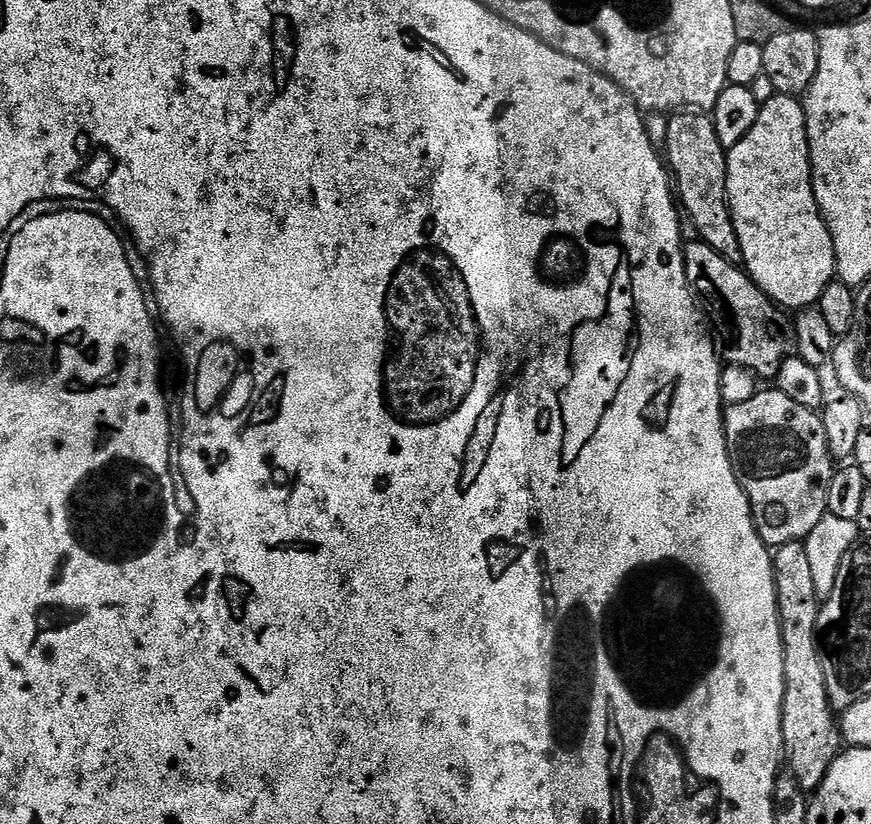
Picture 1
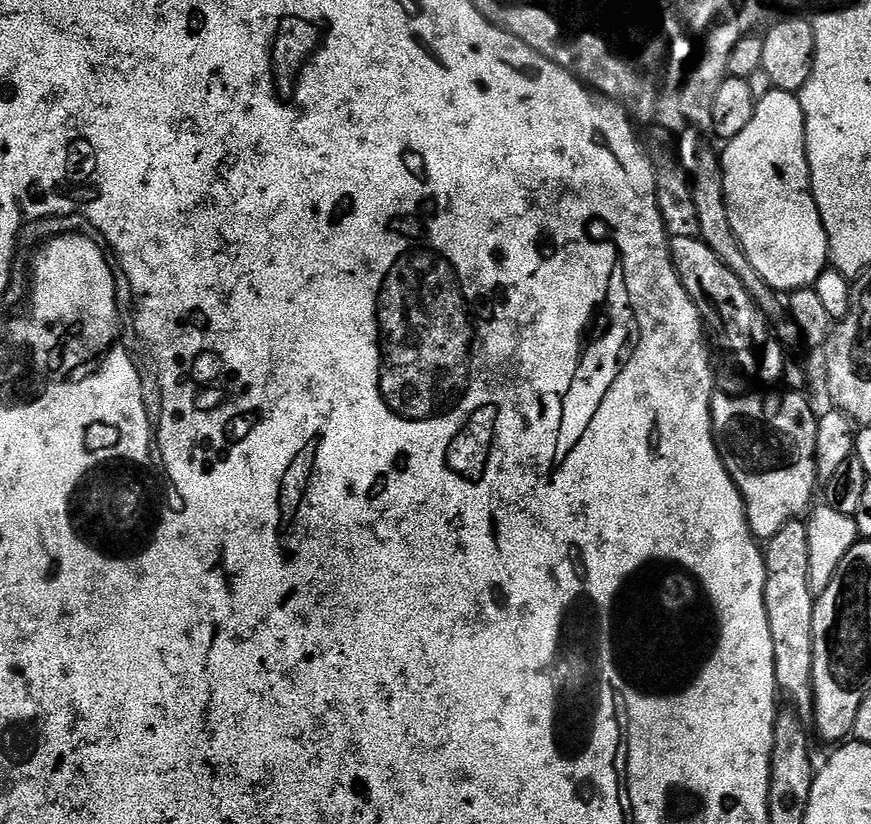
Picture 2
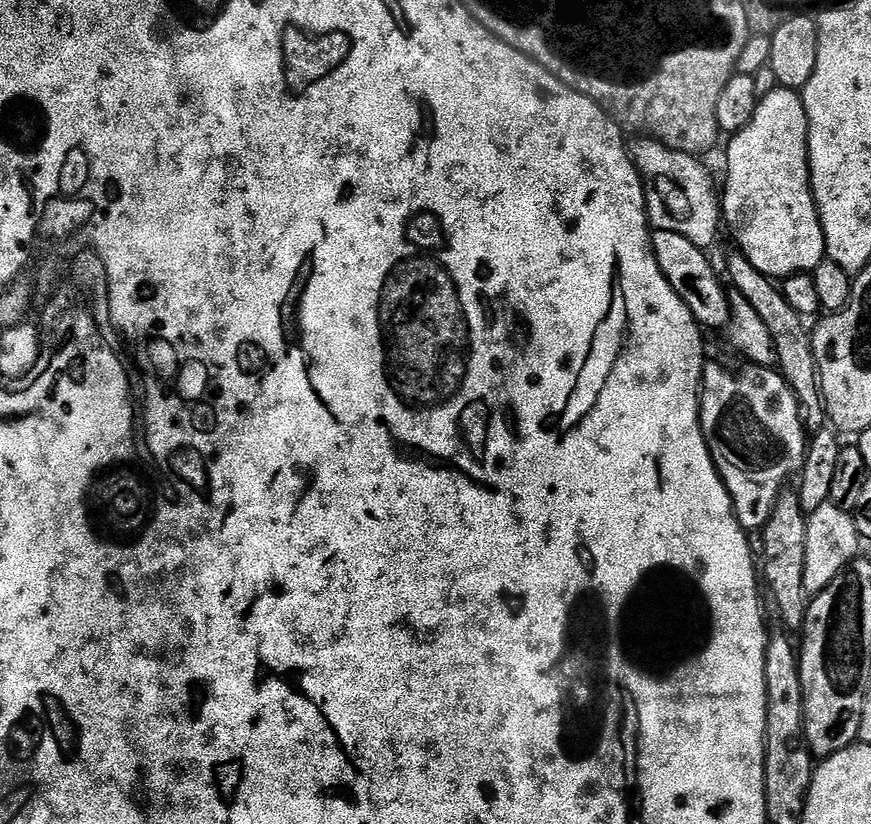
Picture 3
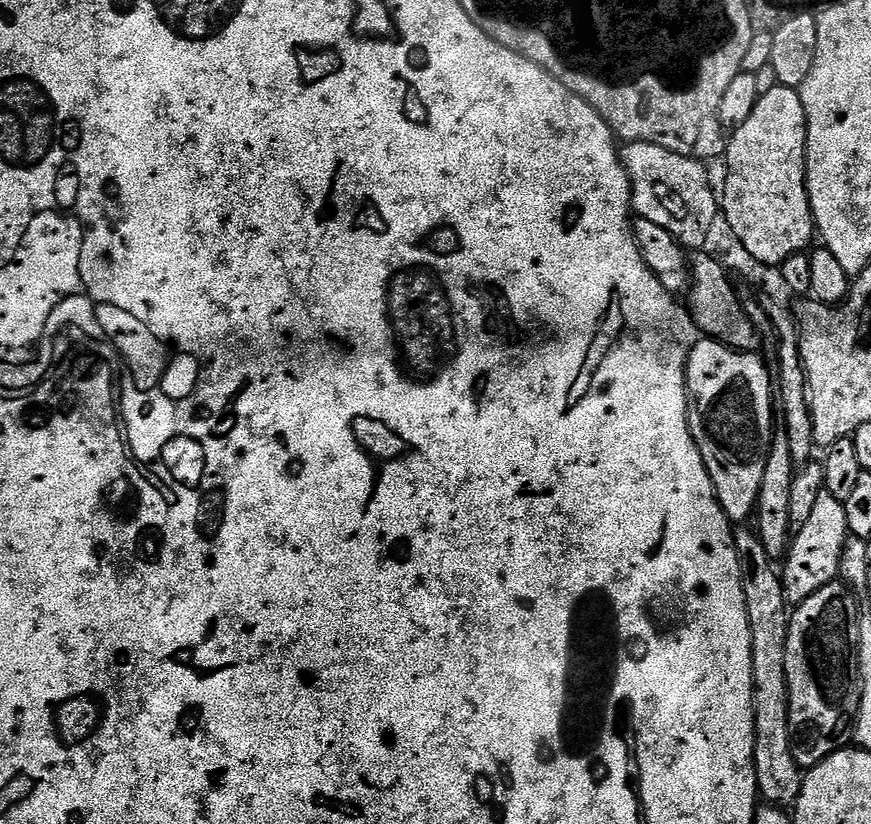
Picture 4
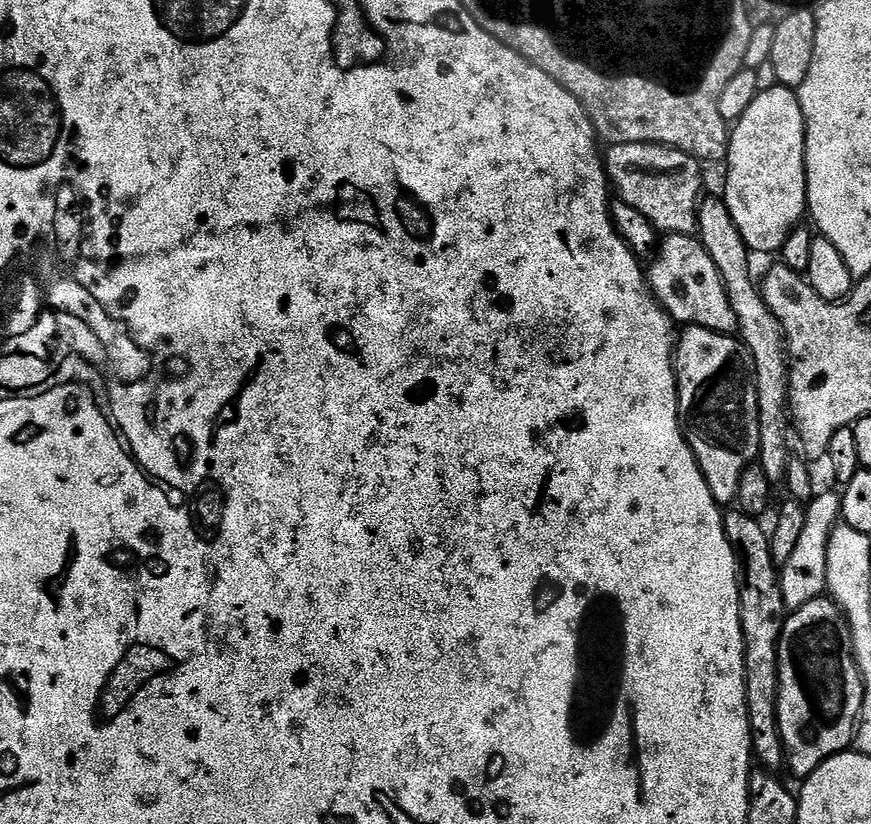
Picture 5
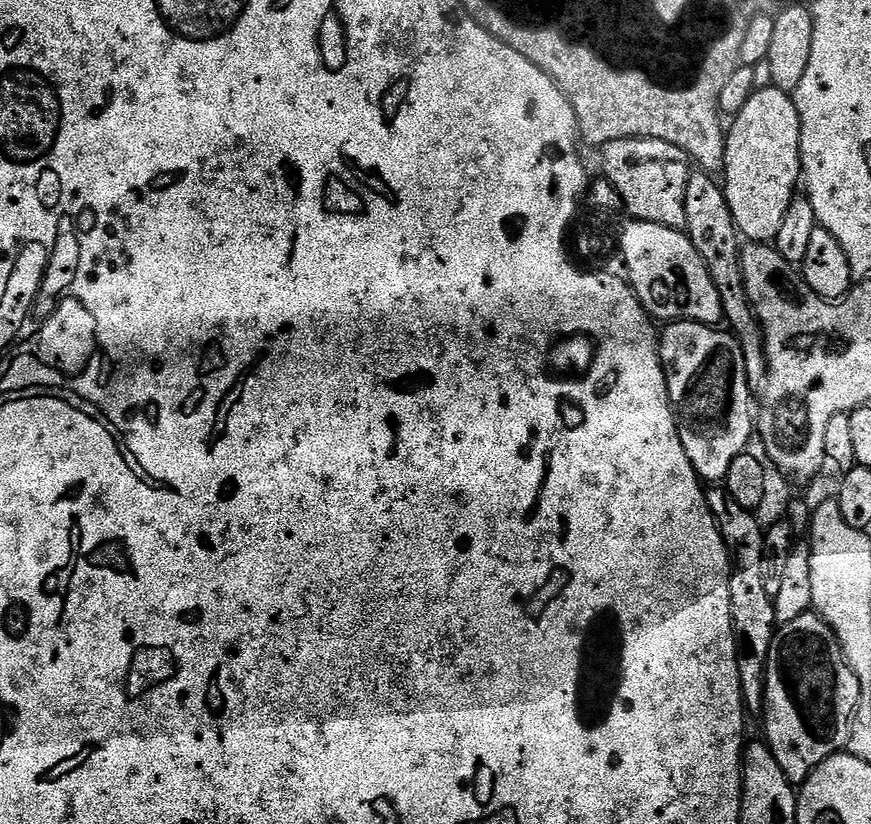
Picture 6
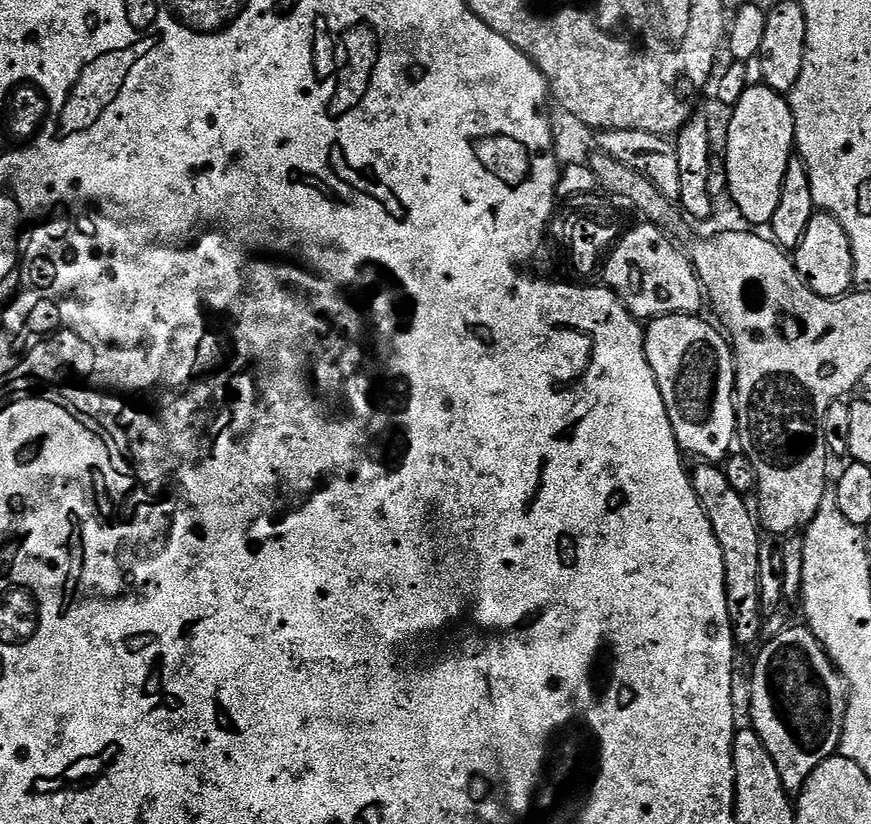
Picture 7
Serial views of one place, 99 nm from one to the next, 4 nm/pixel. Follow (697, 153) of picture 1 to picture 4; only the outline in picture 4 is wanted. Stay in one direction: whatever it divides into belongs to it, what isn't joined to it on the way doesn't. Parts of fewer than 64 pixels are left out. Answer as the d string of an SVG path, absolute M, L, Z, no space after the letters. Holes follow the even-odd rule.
M763 297L762 303L770 322L776 328L775 347L780 358L780 376L778 372L778 398L784 402L784 424L782 431L790 442L790 454L798 466L803 466L813 459L812 451L818 445L814 438L812 405L810 403L810 385L808 373L804 370L804 359L800 356L800 330L796 323L793 309L787 304L778 302L774 297Z

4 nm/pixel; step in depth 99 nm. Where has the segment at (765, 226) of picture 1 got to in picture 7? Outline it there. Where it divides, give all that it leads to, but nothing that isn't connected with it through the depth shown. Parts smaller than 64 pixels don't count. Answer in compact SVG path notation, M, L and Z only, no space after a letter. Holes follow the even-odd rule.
M750 86L735 104L730 123L729 142L722 165L728 175L728 192L736 208L749 220L749 225L771 225L774 210L782 198L782 182L788 163L794 158L796 127L792 105L773 88Z

